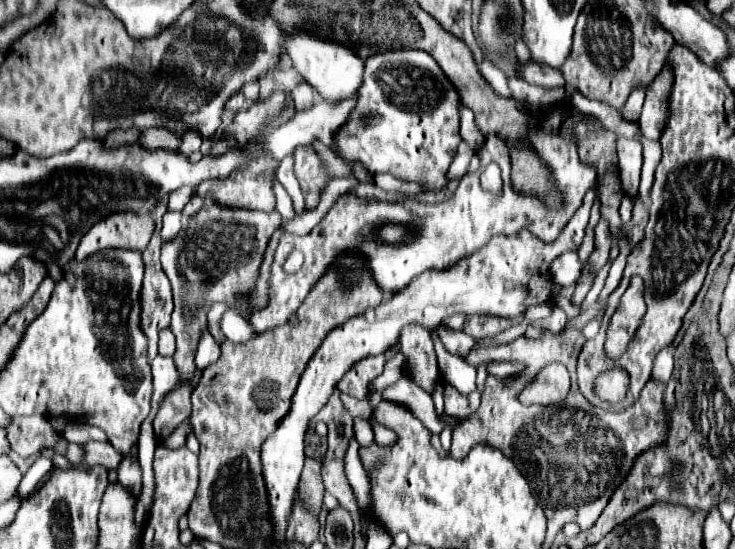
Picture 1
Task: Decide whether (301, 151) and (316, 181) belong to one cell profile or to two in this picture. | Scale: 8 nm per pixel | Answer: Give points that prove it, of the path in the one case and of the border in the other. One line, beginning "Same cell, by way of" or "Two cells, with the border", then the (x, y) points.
Same cell, by way of (299, 169)

